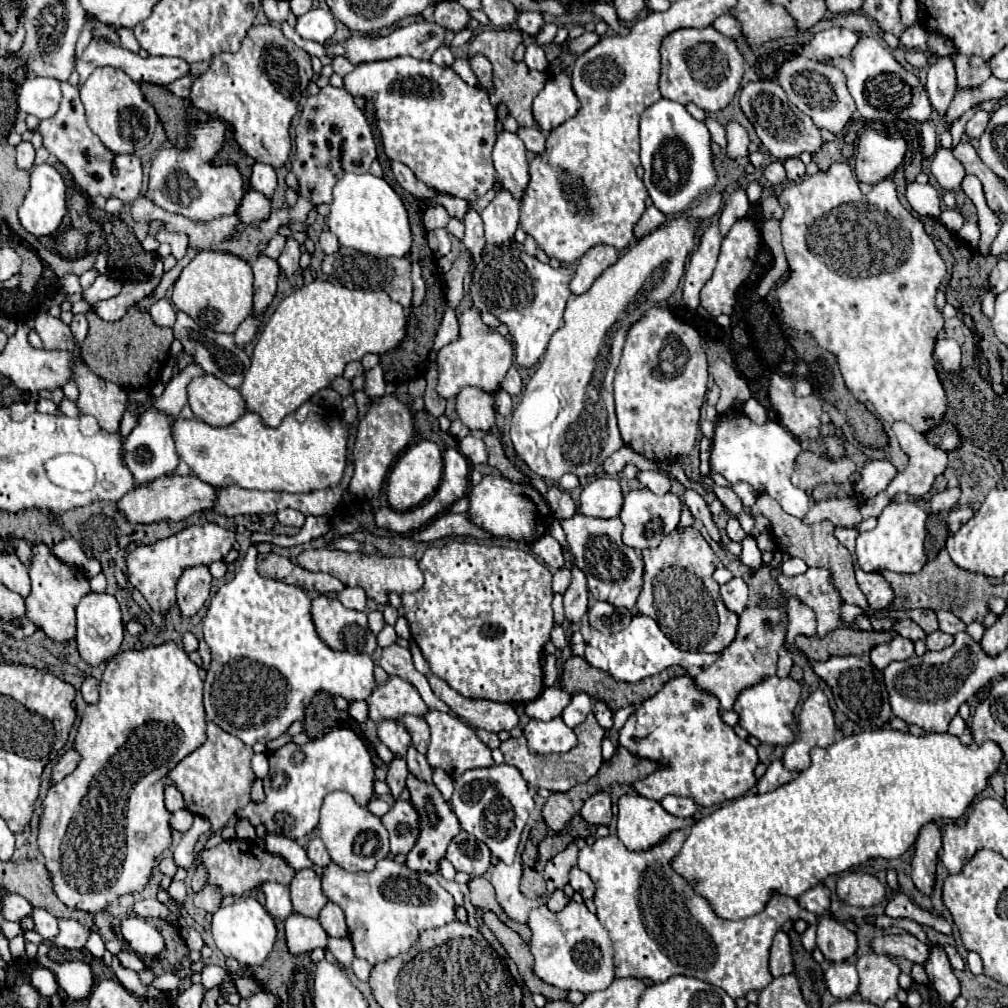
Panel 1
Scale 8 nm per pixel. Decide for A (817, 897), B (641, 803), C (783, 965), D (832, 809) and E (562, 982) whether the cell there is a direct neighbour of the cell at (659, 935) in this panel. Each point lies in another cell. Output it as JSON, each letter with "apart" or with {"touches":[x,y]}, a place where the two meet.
{"A":{"touches":[806,908]},"B":{"touches":[650,846]},"C":{"touches":[769,954]},"D":{"touches":[708,900]},"E":{"touches":[611,942]}}

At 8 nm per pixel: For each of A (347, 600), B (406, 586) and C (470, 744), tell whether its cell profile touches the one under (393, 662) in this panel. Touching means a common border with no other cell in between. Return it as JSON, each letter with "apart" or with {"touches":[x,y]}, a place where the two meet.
{"A":"apart","B":"apart","C":{"touches":[444,712]}}

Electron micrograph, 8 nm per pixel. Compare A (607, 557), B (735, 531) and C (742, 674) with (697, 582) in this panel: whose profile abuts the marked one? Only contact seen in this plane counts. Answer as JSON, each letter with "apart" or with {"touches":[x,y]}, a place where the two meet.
{"A":{"touches":[642,580]},"B":"apart","C":{"touches":[735,636]}}

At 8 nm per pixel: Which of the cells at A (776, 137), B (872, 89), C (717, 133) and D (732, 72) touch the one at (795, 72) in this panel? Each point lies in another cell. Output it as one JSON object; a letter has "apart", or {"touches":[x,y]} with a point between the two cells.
{"A":{"touches":[795,104]},"B":{"touches":[846,85]},"C":"apart","D":"apart"}

